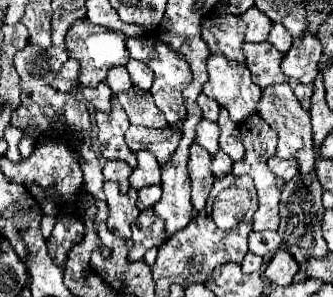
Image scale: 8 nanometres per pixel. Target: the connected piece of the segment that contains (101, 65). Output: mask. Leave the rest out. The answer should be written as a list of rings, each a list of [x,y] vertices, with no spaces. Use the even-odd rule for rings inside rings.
[[[88,18],[76,20],[66,34],[66,48],[68,48],[68,56],[78,60],[78,64],[80,64],[78,82],[82,86],[96,86],[106,78],[108,68],[126,64],[130,60],[128,50],[126,50],[126,40],[128,38],[122,32],[114,32],[114,30],[106,30],[102,26],[96,26]]]

